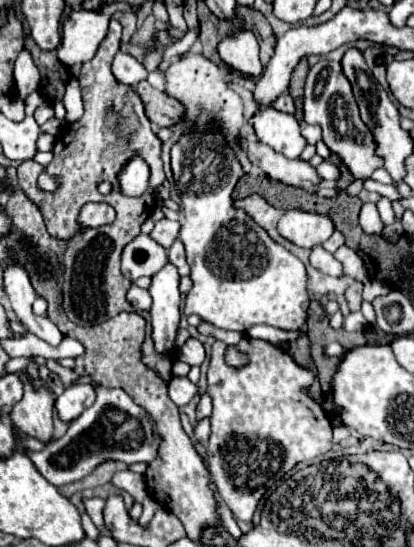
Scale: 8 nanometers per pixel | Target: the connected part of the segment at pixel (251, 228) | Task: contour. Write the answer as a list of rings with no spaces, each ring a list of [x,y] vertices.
[[[217,129],[215,133],[211,131],[189,131],[185,135],[181,135],[181,139],[177,143],[171,145],[171,169],[173,169],[173,177],[175,177],[175,189],[181,197],[181,205],[183,205],[183,219],[181,219],[181,231],[179,231],[179,239],[183,241],[185,245],[185,251],[187,251],[187,261],[191,265],[191,279],[193,279],[193,289],[187,293],[185,297],[185,309],[183,313],[185,315],[199,315],[203,321],[207,323],[213,323],[215,327],[219,329],[231,329],[231,331],[239,331],[243,337],[247,335],[249,327],[253,325],[271,325],[271,327],[277,327],[277,329],[285,329],[285,331],[299,331],[305,327],[305,321],[307,321],[307,303],[309,303],[309,293],[307,293],[307,273],[305,273],[305,265],[295,257],[291,255],[283,245],[275,243],[269,233],[259,227],[245,211],[241,209],[235,209],[233,207],[233,199],[231,199],[231,193],[233,193],[233,187],[235,183],[239,181],[239,177],[243,177],[243,167],[239,163],[239,159],[235,157],[233,149],[229,149],[227,145],[227,139],[225,135]]]

